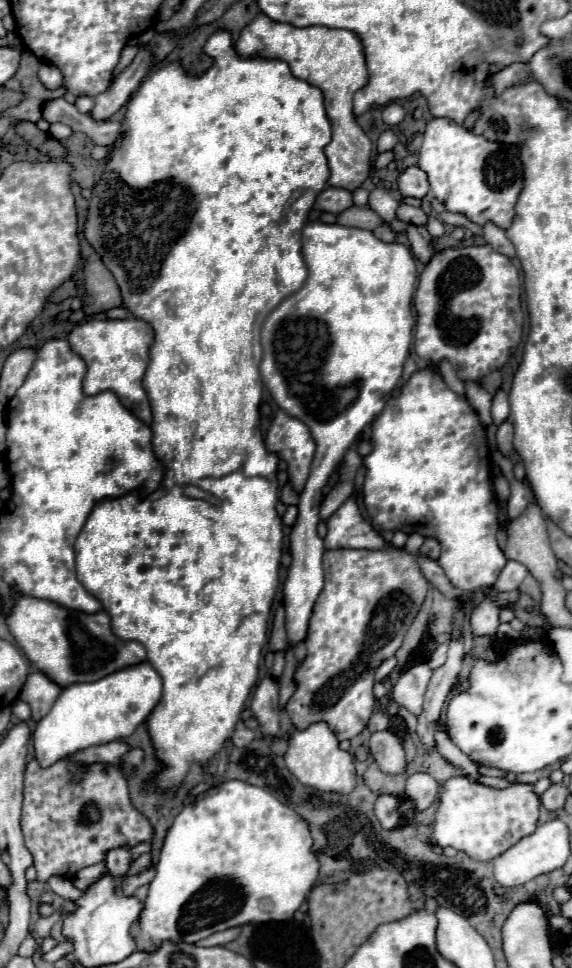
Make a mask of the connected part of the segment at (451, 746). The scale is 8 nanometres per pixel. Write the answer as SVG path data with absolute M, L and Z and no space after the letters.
M440 722L434 724L434 738L436 738L436 746L438 746L440 754L442 754L448 762L452 762L452 764L456 764L460 770L464 770L466 776L470 776L472 780L476 780L478 768L474 766L474 762L472 762L464 752L460 752L460 748L456 748L456 744L452 742L452 738L448 736L448 732L442 728Z

